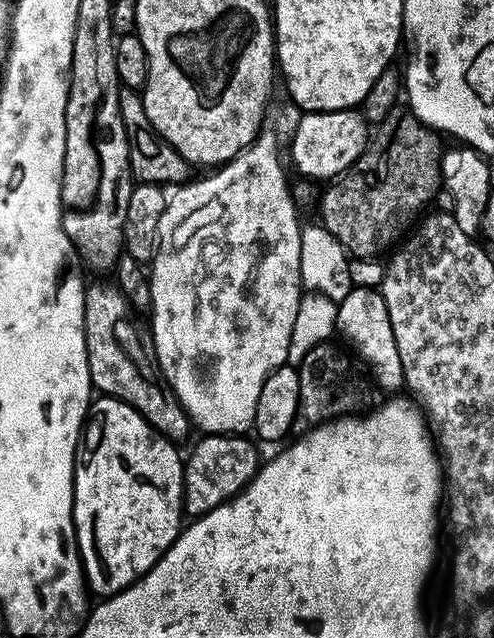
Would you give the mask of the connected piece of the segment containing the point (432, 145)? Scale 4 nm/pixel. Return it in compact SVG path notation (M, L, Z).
M394 110L387 118L375 125L364 153L343 174L337 176L325 187L328 189L325 190L324 197L320 200L319 223L326 231L336 236L349 257L357 260L368 262L371 261L371 256L376 256L379 252L387 253L409 231L413 221L425 211L423 208L435 201L437 192L442 188L441 137L431 128L426 127L417 116L413 116L411 111L400 111Z

